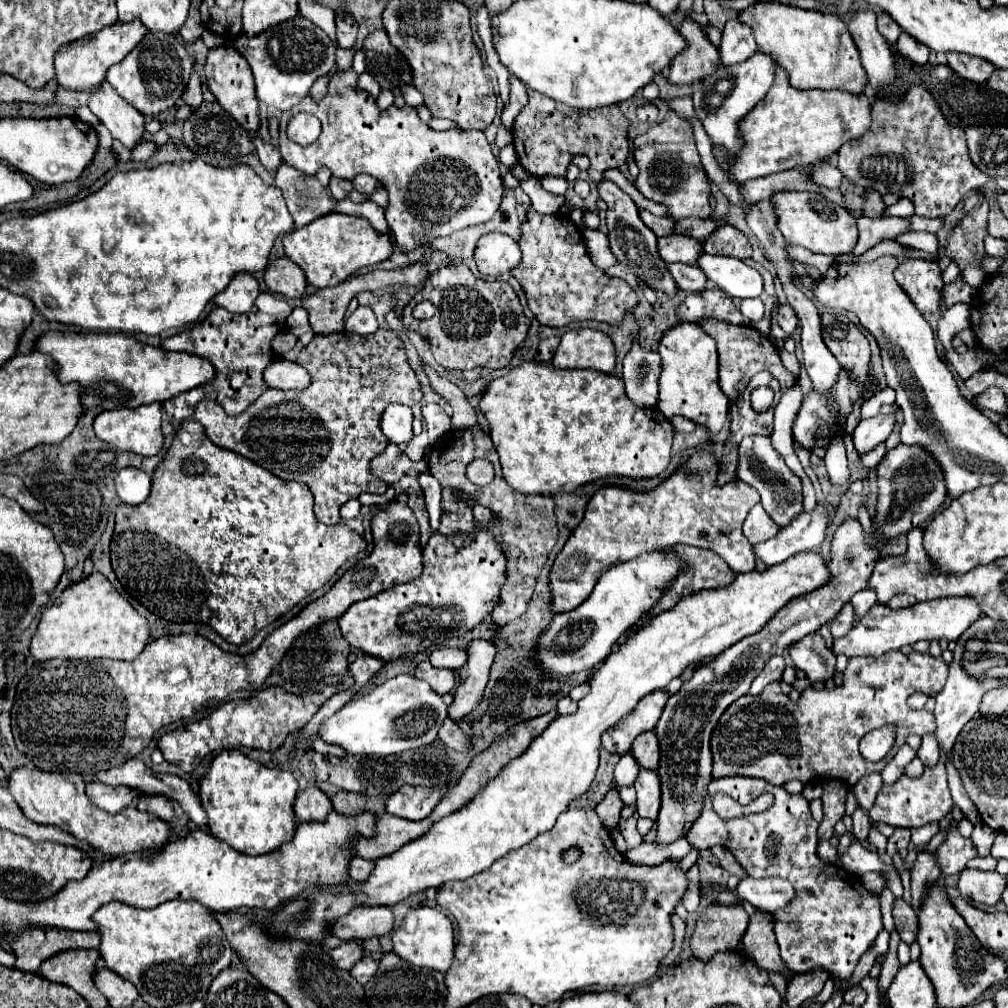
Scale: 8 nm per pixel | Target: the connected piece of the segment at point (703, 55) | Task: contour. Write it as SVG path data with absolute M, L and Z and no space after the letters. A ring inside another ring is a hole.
M686 17L680 23L678 33L686 39L686 49L680 51L672 59L672 63L668 67L670 69L668 81L678 83L678 85L680 83L692 85L692 83L702 81L706 75L710 75L718 69L720 53L706 37L702 25L690 17Z

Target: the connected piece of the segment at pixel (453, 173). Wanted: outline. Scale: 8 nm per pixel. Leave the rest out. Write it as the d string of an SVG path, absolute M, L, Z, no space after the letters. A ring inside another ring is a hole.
M348 67L344 71L334 71L328 79L328 91L320 101L314 101L312 95L308 93L308 97L304 101L300 101L300 105L296 105L296 109L288 109L288 113L282 113L278 149L284 157L284 163L288 163L308 175L316 175L320 167L328 167L332 171L332 175L340 177L340 179L354 179L358 173L368 173L372 177L380 177L380 181L384 181L384 187L388 189L388 197L390 197L390 205L386 209L386 219L392 229L394 241L402 251L410 251L420 245L428 245L436 237L446 237L458 229L480 225L480 223L486 223L488 219L492 219L492 215L496 213L496 209L502 201L504 187L502 187L502 179L500 179L500 171L498 171L498 161L496 161L484 133L482 131L462 131L462 129L434 131L428 127L428 123L424 123L418 117L414 107L398 109L396 105L392 105L382 111L376 105L374 97L354 89L354 85L356 85L354 73L356 71L352 67ZM300 111L316 115L322 123L322 133L320 133L318 141L308 147L300 147L286 137L288 119L292 119L292 115L300 113Z

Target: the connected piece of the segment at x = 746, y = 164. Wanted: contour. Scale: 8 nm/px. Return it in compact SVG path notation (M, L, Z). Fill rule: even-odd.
M776 65L770 91L752 113L740 121L740 133L746 141L744 149L736 155L734 163L724 163L722 167L734 181L748 181L830 159L840 145L862 137L870 129L870 109L870 101L864 93L794 89L788 81L788 73Z

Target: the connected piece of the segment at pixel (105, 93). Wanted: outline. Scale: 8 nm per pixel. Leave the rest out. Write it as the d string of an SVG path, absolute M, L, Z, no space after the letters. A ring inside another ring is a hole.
M104 81L100 89L90 95L88 101L90 111L106 125L114 139L122 141L128 149L132 149L142 133L144 133L144 117L130 103L126 103L110 85Z

